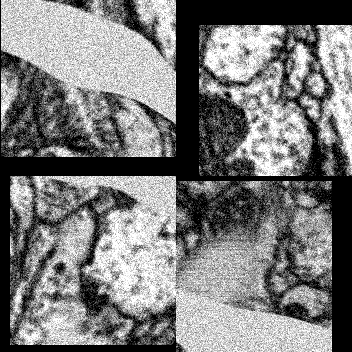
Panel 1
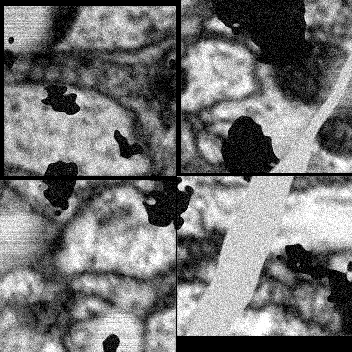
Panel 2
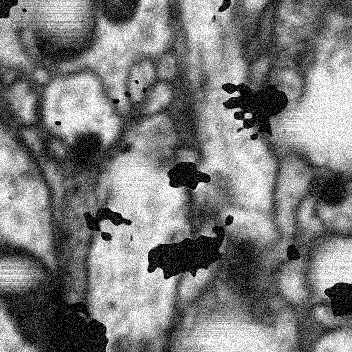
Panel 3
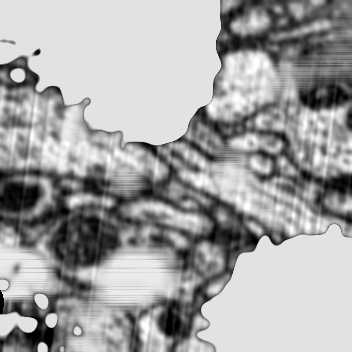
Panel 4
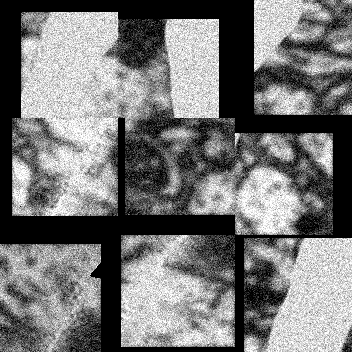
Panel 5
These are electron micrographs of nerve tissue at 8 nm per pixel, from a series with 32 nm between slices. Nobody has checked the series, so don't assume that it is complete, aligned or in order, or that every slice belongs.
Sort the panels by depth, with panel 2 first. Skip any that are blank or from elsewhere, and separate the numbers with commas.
2, 3, 5, 4, 1

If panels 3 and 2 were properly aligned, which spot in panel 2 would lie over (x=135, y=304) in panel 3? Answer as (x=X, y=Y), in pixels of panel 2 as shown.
(x=16, y=129)

